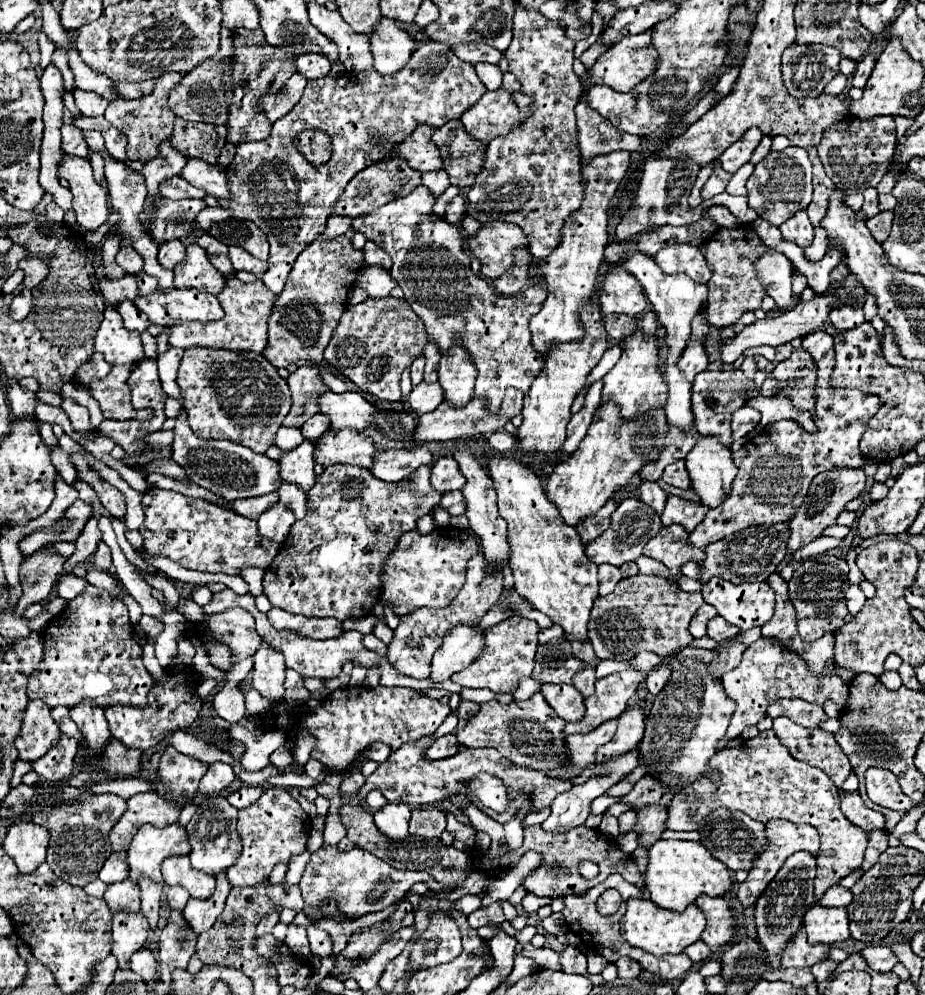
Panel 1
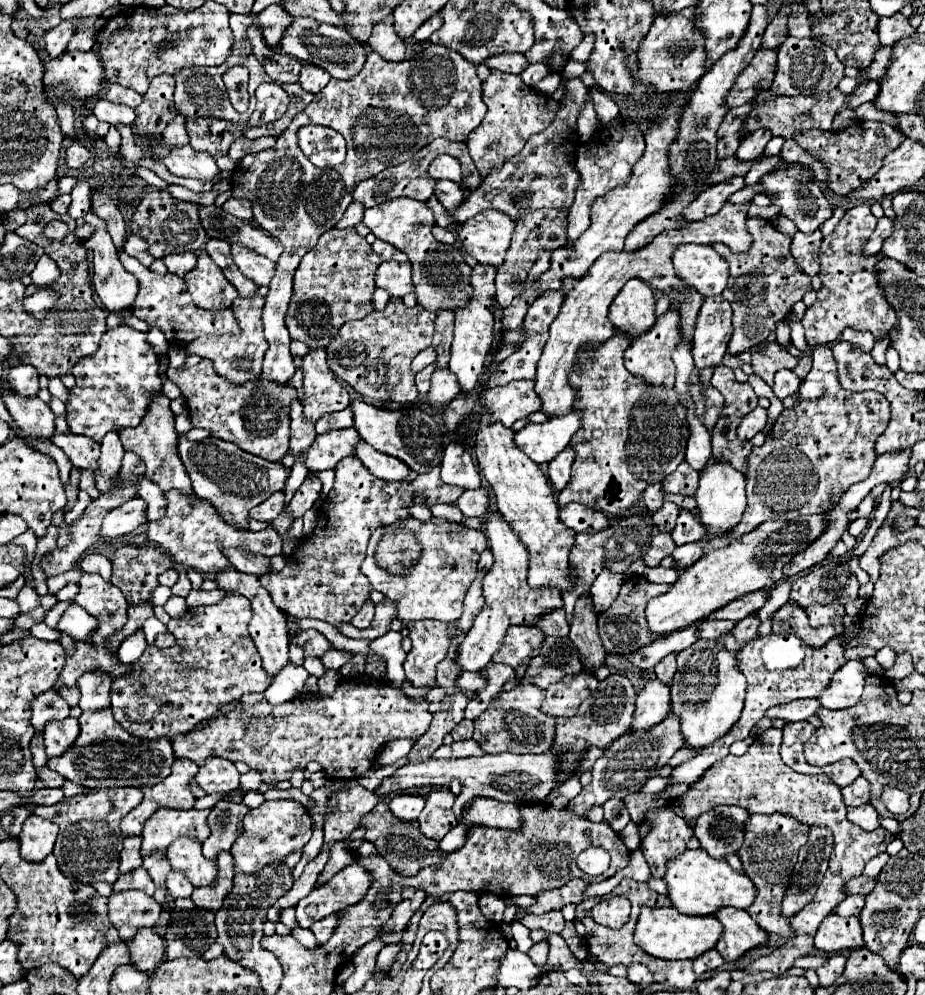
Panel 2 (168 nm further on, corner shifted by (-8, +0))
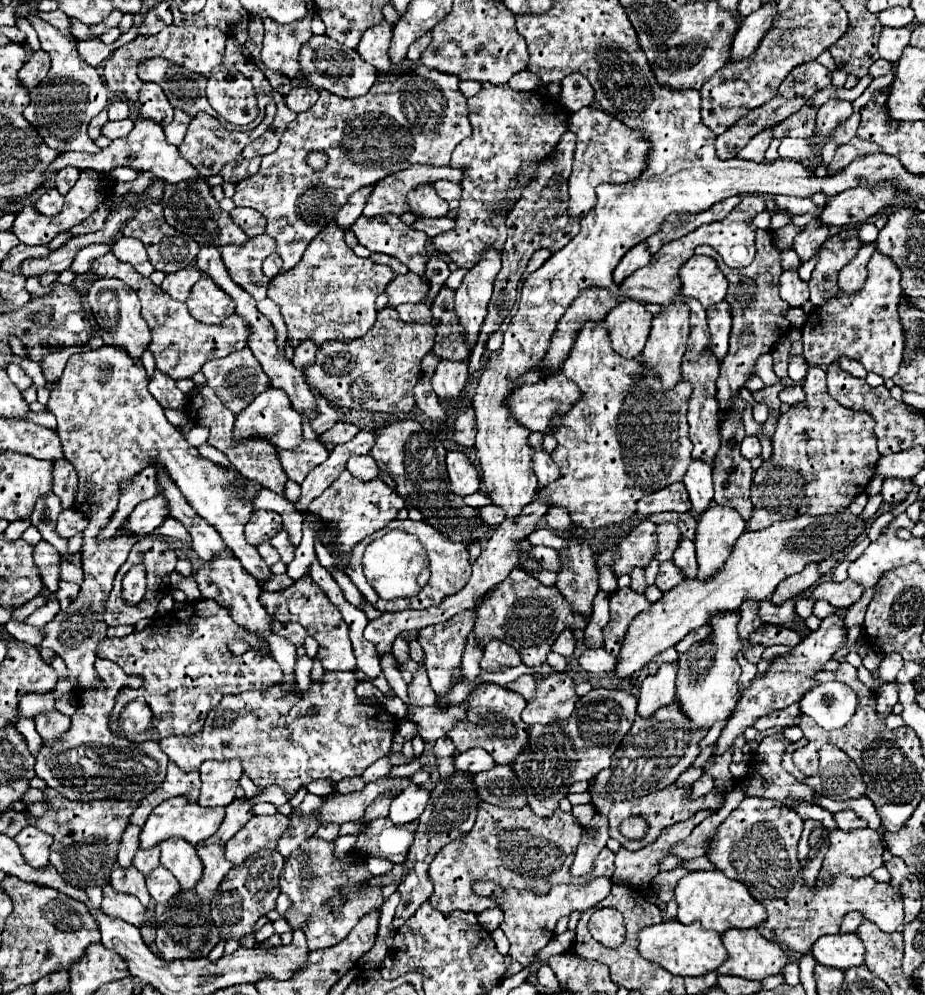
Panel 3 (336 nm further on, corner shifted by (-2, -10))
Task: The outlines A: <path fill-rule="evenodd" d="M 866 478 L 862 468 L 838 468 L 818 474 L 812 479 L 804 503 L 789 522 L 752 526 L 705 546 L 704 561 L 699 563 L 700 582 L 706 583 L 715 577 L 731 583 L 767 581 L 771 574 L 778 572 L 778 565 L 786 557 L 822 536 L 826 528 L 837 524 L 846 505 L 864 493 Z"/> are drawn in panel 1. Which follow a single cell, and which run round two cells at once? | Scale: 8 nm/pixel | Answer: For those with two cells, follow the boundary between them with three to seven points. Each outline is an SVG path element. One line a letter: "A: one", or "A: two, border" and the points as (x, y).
A: two, border (789, 522), (789, 537), (786, 544), (786, 553), (788, 555)

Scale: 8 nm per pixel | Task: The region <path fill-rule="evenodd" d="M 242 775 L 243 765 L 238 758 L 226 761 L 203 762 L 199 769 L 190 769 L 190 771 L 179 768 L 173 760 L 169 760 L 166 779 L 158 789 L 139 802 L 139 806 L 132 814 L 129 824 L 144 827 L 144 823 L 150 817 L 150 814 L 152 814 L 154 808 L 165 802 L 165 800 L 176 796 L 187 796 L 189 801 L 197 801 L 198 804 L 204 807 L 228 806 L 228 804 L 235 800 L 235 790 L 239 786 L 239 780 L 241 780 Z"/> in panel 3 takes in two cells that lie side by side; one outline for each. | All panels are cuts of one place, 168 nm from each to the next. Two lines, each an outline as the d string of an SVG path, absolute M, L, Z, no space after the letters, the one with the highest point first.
M240 759L203 762L199 768L201 793L197 800L204 807L225 807L235 800L235 790L243 775Z
M169 760L166 779L158 789L139 802L139 806L132 814L129 824L144 827L144 823L150 817L150 814L152 814L154 808L165 802L165 800L176 796L187 796L189 801L196 802L200 793L201 776L199 769L187 771L179 768L173 760Z

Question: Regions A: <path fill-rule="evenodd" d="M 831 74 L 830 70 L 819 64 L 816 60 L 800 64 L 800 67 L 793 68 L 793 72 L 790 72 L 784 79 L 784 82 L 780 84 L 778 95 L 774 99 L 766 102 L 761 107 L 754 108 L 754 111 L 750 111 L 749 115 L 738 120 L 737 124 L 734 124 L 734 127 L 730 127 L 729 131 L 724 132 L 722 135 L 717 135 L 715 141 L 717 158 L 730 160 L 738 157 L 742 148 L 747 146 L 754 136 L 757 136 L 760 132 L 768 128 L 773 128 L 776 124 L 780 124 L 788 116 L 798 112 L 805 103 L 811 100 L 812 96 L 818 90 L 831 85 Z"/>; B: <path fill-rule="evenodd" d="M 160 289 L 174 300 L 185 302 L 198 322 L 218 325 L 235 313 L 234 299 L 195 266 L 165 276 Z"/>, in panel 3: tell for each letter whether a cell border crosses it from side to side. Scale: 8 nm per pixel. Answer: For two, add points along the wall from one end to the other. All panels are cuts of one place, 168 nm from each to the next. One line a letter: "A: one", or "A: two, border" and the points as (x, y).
A: one
B: two, border (202, 274), (191, 287), (185, 303)

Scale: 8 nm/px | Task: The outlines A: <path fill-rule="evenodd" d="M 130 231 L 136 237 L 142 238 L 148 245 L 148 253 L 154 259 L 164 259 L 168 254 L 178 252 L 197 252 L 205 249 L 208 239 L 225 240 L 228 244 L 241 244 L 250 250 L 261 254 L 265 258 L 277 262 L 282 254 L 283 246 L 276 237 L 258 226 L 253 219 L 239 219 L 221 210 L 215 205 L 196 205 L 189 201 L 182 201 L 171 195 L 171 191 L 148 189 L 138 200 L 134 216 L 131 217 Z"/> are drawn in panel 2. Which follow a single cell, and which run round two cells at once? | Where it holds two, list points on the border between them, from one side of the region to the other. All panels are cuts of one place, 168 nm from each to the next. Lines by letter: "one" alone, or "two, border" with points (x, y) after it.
A: two, border (199, 205), (199, 219), (209, 238)

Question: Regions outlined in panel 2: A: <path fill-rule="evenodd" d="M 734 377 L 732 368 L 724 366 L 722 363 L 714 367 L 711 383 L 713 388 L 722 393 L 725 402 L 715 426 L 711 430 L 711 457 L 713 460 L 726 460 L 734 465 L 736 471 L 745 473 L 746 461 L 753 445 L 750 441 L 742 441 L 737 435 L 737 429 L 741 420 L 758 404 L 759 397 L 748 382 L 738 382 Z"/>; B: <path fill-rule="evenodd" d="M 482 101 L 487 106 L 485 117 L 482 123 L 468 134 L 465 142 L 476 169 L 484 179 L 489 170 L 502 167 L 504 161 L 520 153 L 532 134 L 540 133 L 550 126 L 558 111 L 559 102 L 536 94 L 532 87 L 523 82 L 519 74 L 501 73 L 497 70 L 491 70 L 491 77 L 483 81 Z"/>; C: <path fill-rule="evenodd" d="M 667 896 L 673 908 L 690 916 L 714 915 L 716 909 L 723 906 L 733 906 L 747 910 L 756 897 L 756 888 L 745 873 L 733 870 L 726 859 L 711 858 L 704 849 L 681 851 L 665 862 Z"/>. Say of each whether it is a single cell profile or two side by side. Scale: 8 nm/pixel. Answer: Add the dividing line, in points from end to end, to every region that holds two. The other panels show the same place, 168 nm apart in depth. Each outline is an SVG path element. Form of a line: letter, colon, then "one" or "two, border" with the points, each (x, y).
A: one
B: one
C: one

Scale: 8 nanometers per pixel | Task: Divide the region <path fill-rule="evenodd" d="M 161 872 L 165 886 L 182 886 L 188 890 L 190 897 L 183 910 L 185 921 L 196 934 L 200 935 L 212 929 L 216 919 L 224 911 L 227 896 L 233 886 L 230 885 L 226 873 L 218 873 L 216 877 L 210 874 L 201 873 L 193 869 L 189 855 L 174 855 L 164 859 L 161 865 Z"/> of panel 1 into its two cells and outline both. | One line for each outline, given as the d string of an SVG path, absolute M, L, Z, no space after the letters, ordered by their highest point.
M174 855L164 859L161 865L161 872L165 886L182 886L185 890L188 890L190 897L205 900L215 890L216 878L210 874L201 873L200 870L193 869L189 855Z
M218 873L215 878L215 890L212 895L205 900L189 898L183 910L185 921L198 935L212 929L212 925L224 911L227 896L233 887L226 873Z

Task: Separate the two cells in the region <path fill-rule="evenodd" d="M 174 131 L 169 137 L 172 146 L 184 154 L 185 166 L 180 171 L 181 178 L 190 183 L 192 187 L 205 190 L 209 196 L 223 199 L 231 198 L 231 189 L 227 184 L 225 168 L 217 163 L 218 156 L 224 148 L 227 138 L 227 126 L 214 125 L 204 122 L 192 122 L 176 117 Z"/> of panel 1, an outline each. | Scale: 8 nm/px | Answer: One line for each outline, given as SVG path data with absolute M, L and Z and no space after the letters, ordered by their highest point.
M176 117L173 129L169 140L176 150L184 154L185 159L199 158L208 164L216 164L227 143L227 126Z
M188 158L185 159L184 169L179 175L192 187L205 190L209 196L216 199L231 198L225 168L218 163L208 164L208 162L200 161L199 158Z

